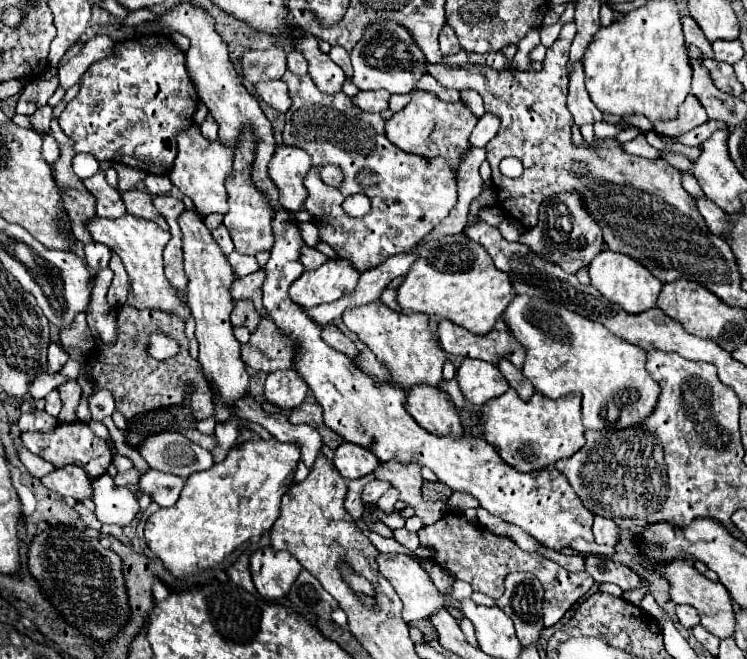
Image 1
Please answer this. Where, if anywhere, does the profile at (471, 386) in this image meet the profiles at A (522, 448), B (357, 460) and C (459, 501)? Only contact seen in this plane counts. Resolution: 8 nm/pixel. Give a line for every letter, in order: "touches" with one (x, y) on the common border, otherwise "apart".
A: touches (493, 398)
B: apart
C: apart

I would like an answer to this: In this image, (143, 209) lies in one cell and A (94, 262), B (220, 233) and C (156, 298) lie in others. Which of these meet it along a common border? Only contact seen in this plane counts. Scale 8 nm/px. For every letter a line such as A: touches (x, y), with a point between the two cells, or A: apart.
A: apart
B: apart
C: touches (148, 219)

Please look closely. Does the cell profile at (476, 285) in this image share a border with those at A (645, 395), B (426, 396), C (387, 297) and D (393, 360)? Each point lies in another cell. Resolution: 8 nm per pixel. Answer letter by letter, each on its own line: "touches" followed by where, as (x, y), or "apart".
A: touches (507, 306)
B: apart
C: touches (397, 300)
D: touches (418, 312)

